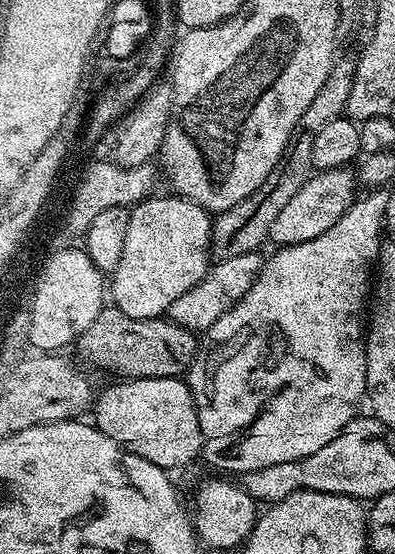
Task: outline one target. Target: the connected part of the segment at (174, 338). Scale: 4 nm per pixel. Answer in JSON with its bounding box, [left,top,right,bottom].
[77,304,197,378]

